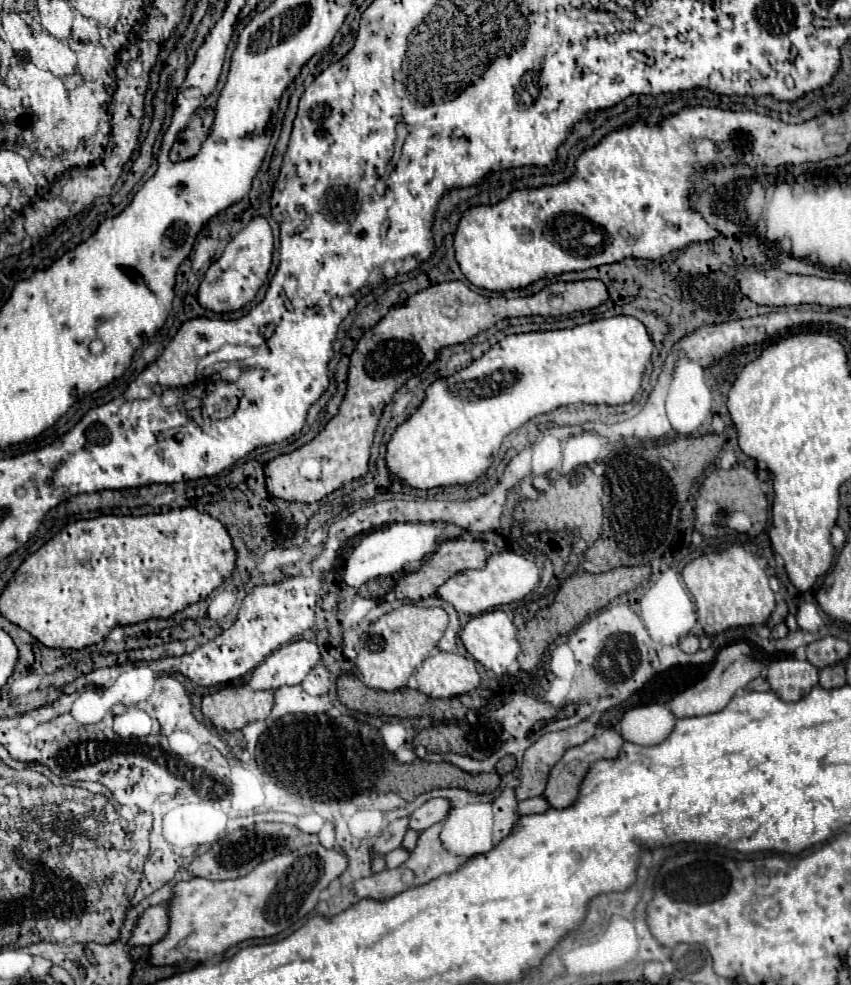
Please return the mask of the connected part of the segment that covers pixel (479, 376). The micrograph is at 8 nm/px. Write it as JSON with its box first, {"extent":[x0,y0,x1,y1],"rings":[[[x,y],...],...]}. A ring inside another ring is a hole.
{"extent":[386,316,652,490],"rings":[[[632,316],[602,318],[566,330],[508,334],[466,368],[460,368],[448,378],[438,378],[428,386],[424,402],[414,410],[414,414],[410,414],[410,418],[398,424],[386,444],[388,474],[390,478],[418,490],[470,484],[488,470],[502,440],[534,416],[576,402],[612,406],[630,402],[640,388],[642,372],[650,360],[652,348],[644,324]]]}

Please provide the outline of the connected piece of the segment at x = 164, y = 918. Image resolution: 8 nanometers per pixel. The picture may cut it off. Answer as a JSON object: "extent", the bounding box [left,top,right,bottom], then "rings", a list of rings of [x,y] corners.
{"extent":[130,904,170,946],"rings":[[[160,904],[160,906],[152,906],[148,908],[138,926],[132,932],[130,938],[130,946],[140,946],[140,944],[156,944],[158,940],[162,940],[168,934],[168,926],[170,926],[170,912],[168,906]]]}

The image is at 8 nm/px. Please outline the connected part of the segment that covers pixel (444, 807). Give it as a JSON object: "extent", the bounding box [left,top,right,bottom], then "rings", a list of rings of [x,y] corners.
{"extent":[410,798,452,830],"rings":[[[432,798],[426,804],[422,804],[418,810],[412,812],[410,816],[410,828],[412,830],[426,830],[436,822],[442,822],[448,812],[452,810],[450,800],[446,798]]]}

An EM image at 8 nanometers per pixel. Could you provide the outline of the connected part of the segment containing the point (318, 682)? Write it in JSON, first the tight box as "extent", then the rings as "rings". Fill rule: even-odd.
{"extent":[300,664,330,696],"rings":[[[318,664],[318,666],[314,666],[314,668],[308,672],[308,676],[302,680],[300,686],[302,686],[308,694],[312,694],[312,696],[326,694],[326,692],[330,690],[330,674],[328,674],[328,670],[326,670],[322,664]]]}

